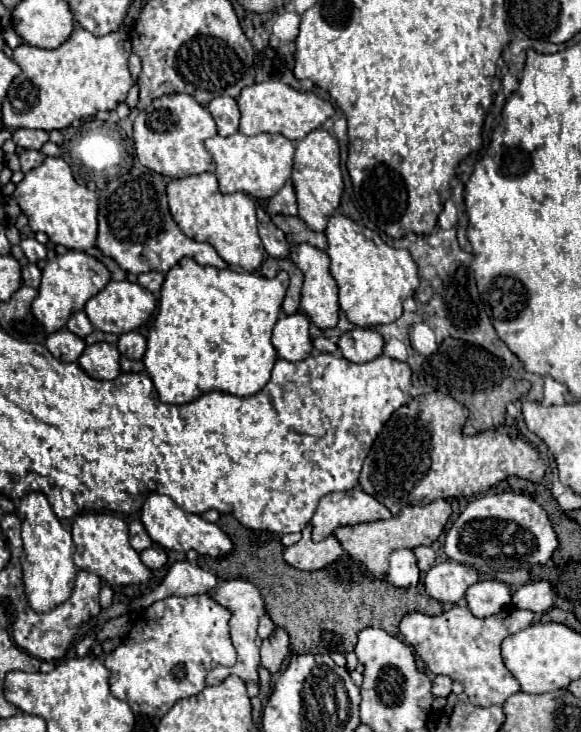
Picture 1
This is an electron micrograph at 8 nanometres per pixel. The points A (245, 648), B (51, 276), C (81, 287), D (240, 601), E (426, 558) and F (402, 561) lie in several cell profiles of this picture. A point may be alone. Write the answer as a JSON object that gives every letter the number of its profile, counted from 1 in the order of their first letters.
{"A":1,"B":2,"C":2,"D":1,"E":3,"F":4}

